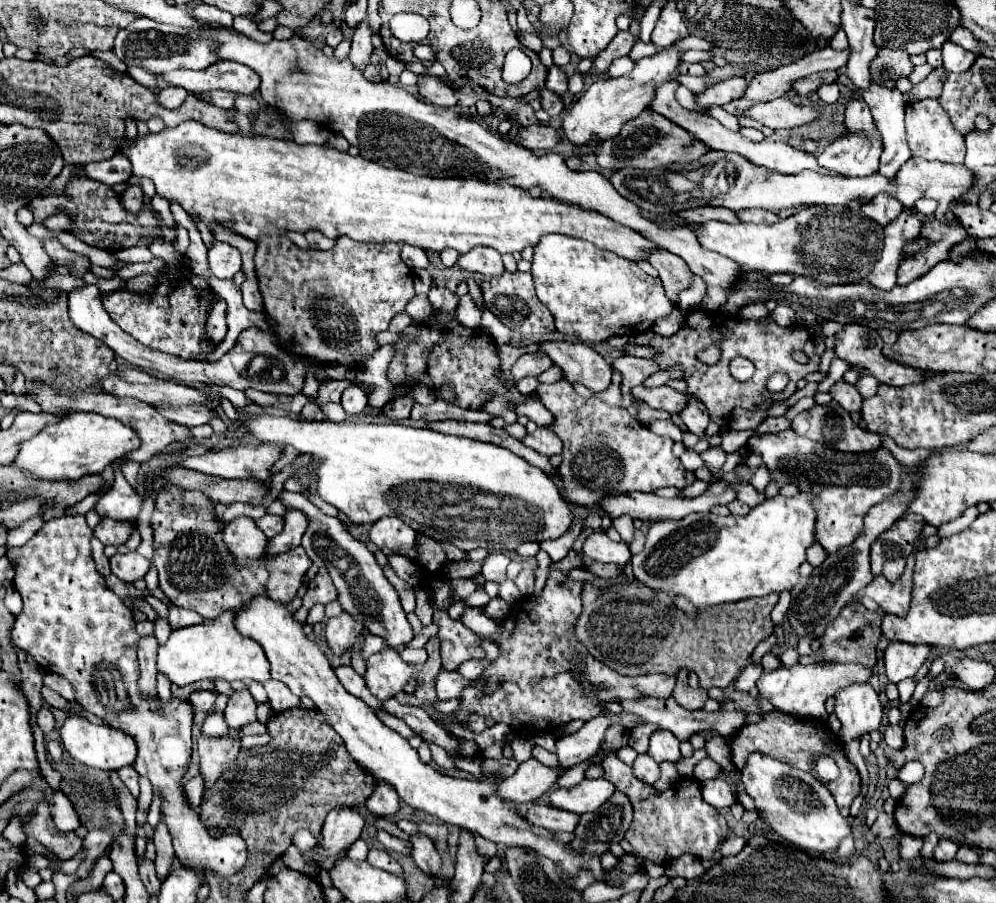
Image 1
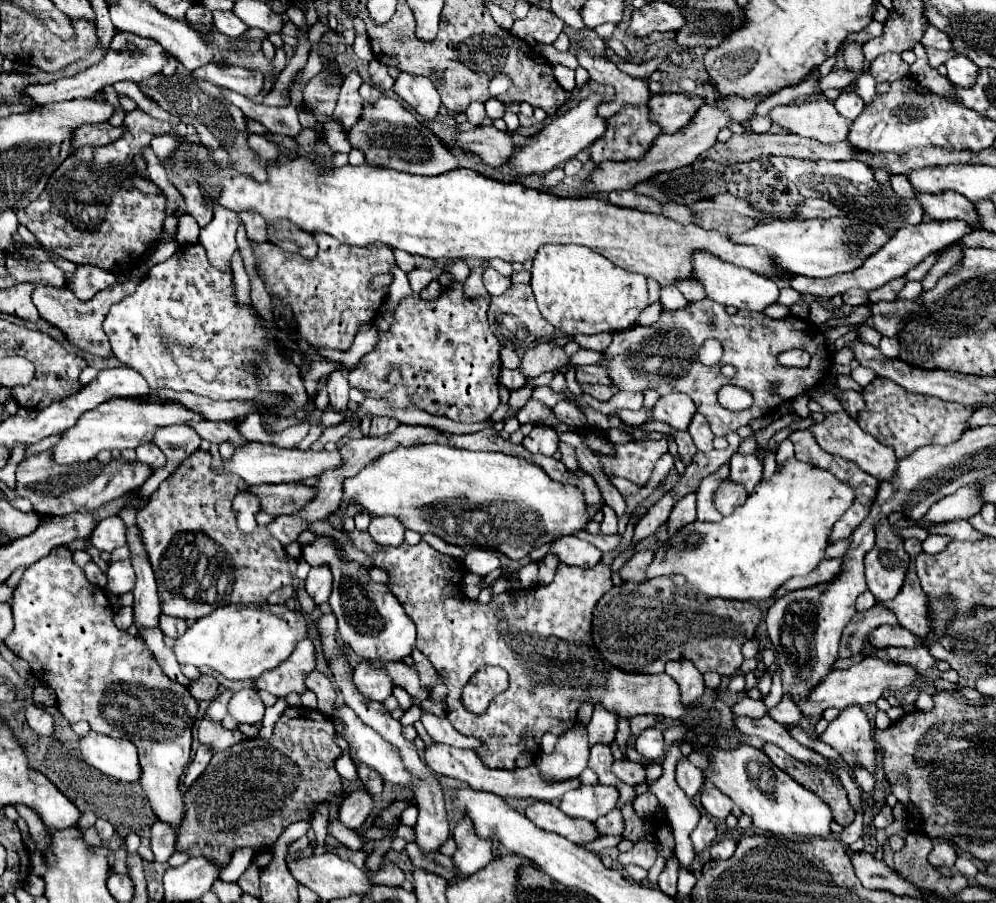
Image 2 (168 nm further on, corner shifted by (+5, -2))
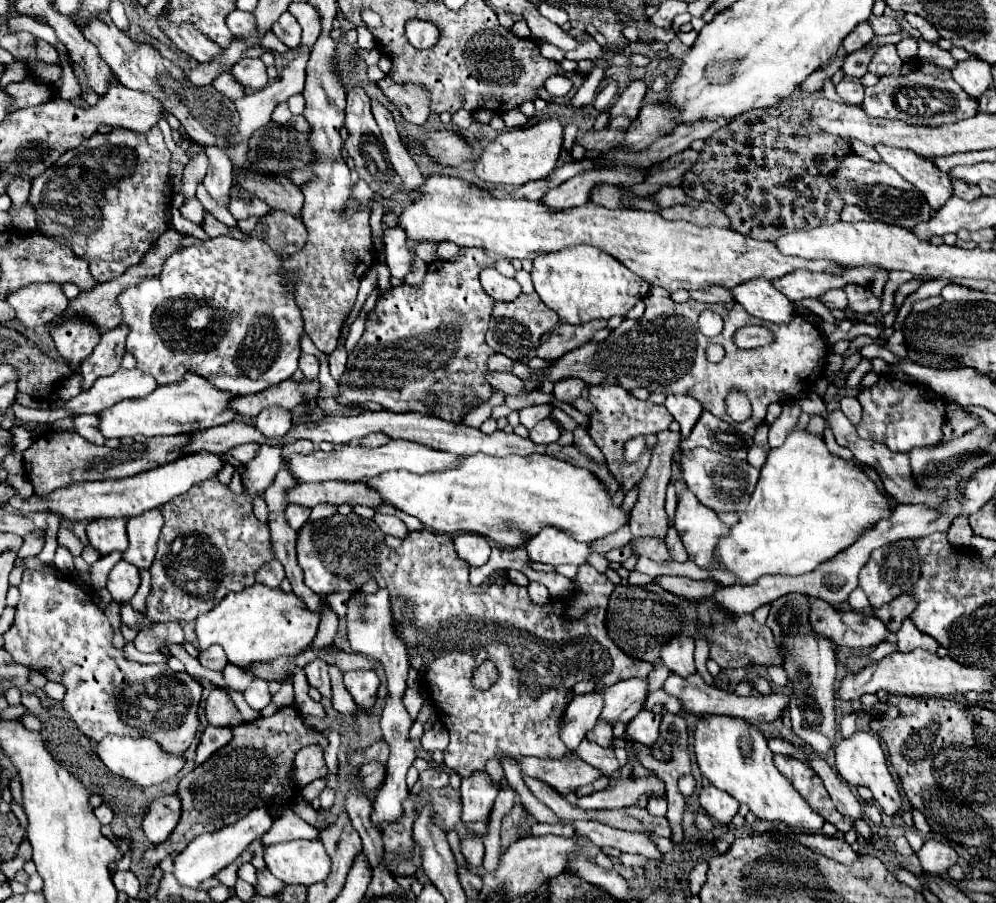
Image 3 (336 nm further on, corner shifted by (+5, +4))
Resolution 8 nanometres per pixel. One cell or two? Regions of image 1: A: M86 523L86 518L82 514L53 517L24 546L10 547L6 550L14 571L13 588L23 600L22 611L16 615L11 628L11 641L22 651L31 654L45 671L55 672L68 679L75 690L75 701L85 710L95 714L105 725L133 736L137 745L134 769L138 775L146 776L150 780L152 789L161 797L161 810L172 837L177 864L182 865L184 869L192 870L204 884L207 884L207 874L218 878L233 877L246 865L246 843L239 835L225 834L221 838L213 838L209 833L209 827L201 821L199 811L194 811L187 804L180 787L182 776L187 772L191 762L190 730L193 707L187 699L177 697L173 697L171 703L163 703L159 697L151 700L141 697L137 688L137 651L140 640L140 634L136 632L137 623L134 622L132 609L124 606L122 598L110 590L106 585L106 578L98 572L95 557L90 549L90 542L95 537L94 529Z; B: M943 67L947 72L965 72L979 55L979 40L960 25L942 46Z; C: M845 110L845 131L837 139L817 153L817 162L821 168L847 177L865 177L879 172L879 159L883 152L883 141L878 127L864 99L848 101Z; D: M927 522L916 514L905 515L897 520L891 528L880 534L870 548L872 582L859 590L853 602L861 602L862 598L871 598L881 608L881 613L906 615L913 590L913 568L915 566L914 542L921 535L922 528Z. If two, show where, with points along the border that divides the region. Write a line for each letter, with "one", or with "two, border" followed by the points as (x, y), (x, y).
A: one
B: two, border (949, 40), (963, 47), (977, 54)
C: two, border (845, 131), (865, 132), (871, 136), (878, 136)
D: two, border (913, 549), (906, 558), (903, 571), (896, 579), (888, 580), (881, 573), (874, 576)

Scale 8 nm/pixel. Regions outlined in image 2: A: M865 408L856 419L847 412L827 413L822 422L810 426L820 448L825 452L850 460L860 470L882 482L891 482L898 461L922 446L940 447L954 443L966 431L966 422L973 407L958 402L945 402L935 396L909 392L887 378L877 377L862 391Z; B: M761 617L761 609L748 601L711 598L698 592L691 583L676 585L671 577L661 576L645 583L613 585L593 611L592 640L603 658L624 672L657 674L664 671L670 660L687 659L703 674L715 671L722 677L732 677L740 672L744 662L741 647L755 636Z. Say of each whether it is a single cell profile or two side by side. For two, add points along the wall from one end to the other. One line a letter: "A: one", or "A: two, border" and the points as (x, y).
A: two, border (856, 419), (856, 423), (864, 431), (883, 444), (890, 445), (897, 459)
B: one

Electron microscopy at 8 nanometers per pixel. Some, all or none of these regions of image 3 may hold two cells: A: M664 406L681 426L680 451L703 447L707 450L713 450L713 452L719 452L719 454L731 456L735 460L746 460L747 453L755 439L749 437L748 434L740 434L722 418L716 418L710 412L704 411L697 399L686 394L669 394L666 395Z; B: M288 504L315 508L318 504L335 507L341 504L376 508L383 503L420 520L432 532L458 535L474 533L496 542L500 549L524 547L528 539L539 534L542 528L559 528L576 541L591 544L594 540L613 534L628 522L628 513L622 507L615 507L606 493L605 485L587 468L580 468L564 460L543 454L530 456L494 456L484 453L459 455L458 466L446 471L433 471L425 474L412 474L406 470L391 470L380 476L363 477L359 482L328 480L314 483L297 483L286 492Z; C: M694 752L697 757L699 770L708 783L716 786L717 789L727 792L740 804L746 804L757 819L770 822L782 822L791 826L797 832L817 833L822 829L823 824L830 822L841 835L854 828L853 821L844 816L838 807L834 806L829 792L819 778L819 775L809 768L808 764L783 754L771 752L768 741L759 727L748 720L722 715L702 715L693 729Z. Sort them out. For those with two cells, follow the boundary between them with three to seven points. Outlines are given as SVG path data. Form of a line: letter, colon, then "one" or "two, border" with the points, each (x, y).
A: two, border (704, 411), (695, 420), (690, 433), (682, 439)
B: two, border (360, 480), (368, 485), (384, 502)
C: two, border (773, 754), (772, 760), (774, 765), (807, 803), (826, 820)

